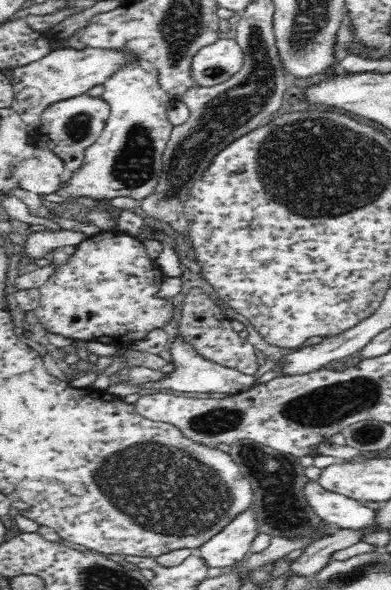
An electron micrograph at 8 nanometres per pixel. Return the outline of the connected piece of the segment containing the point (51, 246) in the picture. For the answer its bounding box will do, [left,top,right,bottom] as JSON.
[24,228,89,260]

